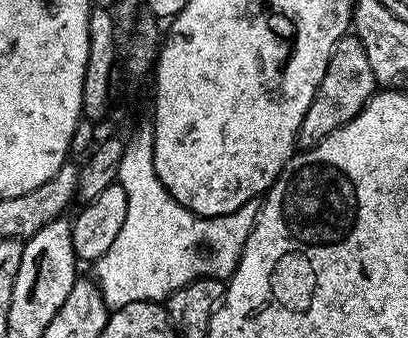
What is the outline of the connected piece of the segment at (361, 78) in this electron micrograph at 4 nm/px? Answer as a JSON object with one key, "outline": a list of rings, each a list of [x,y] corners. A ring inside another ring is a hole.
{"outline":[[[353,29],[340,33],[333,41],[321,85],[303,118],[302,134],[311,138],[312,144],[325,141],[331,135],[352,123],[373,103],[381,93],[377,65],[372,59],[366,40]]]}

